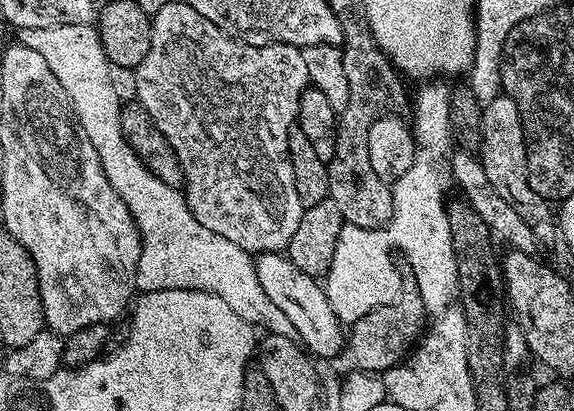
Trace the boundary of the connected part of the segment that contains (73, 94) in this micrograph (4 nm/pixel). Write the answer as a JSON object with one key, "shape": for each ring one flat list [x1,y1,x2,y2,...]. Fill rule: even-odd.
{"shape":[[86,22,56,24,46,28,22,28,19,32,19,40,20,43,31,46,31,50,43,54,47,66,51,66,51,74,55,74,55,78,59,78,59,86,67,90,67,98,71,102,77,121,87,134,91,146,95,146,95,154,99,154,99,162,103,166,103,174,107,174,107,182,111,182,115,194,119,194,119,198,123,198,123,202,131,210,133,221,137,223,137,229,141,235,141,253,135,270,136,291,138,293,155,290,210,292,223,298,223,302,227,302,227,306,231,306,231,310,235,310,235,314,239,314,239,318,243,318,248,324,258,329,266,328,264,330,266,333,275,336,296,337,297,331,295,326,291,326,287,314,278,310,267,298,267,294,263,294,263,286,259,286,256,259,247,250,235,246,235,242,227,242,223,234,215,234,215,230,207,230,207,226,199,226,195,214,191,214,187,206,182,189,167,186,167,182,159,182,159,178,155,178,155,174,151,174,151,170,147,170,145,163,131,150,131,146,127,146,127,138,123,138,121,125,123,100,117,97,117,88,113,85,115,72,105,56,101,35,96,27]]}

